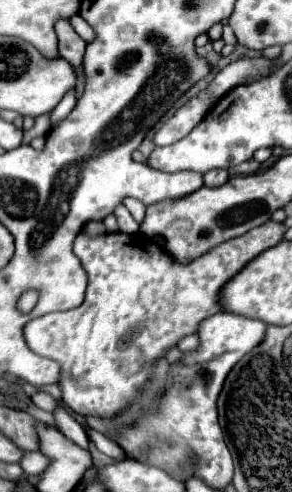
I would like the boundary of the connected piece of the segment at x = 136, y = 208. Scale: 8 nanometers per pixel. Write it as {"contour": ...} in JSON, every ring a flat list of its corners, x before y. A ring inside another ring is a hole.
{"contour":[[126,198,126,200,124,200,124,206,130,210,130,214,134,216,136,222,142,222,144,212,146,212,146,206,142,206,142,204,140,204,138,200,134,200,134,198]]}

